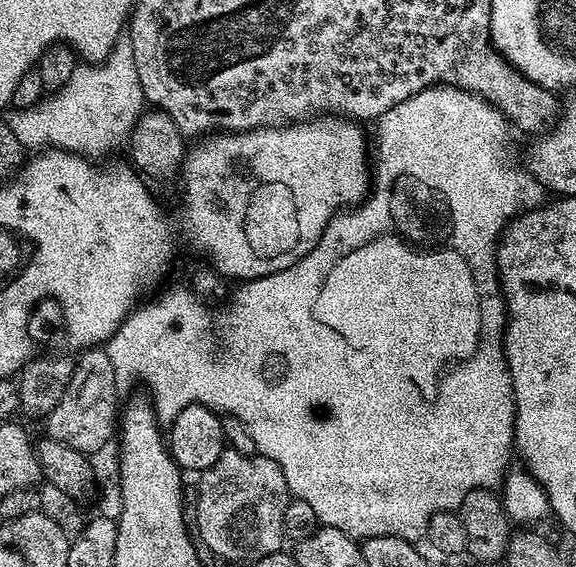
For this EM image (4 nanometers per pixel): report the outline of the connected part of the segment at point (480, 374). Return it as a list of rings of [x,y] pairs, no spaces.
[[[432,85],[429,89],[411,95],[411,99],[391,107],[391,111],[383,114],[376,122],[375,128],[377,128],[377,153],[375,149],[375,164],[371,169],[371,188],[365,200],[360,205],[350,208],[348,211],[342,211],[336,217],[331,218],[329,226],[323,231],[323,235],[319,239],[319,243],[315,243],[315,247],[311,247],[311,251],[307,255],[303,255],[303,259],[299,259],[299,263],[295,263],[283,271],[275,271],[275,275],[267,275],[254,281],[238,284],[236,286],[237,291],[234,293],[233,298],[230,299],[229,305],[223,306],[218,311],[217,318],[214,321],[212,311],[205,306],[208,304],[196,292],[188,291],[189,293],[184,293],[181,289],[169,289],[166,293],[159,294],[154,301],[147,302],[148,300],[146,300],[144,303],[138,304],[137,308],[125,318],[125,322],[117,328],[115,335],[109,337],[104,350],[111,359],[111,367],[115,367],[118,382],[125,383],[125,381],[137,380],[142,381],[149,388],[150,395],[148,394],[148,396],[151,398],[153,411],[157,414],[158,422],[171,423],[179,415],[179,411],[183,411],[183,407],[191,407],[192,405],[202,405],[218,415],[237,417],[239,423],[243,423],[243,427],[247,427],[251,439],[255,439],[257,453],[275,463],[279,463],[290,494],[296,500],[309,504],[315,510],[318,522],[324,528],[338,529],[354,539],[398,537],[404,541],[417,543],[420,542],[420,537],[422,540],[428,534],[431,515],[435,515],[439,511],[460,510],[466,495],[476,489],[496,490],[504,482],[505,474],[510,468],[509,456],[514,456],[515,453],[513,444],[515,395],[513,394],[513,384],[511,383],[511,375],[505,358],[505,319],[507,314],[505,312],[505,298],[501,295],[501,282],[497,279],[496,244],[506,225],[517,214],[526,213],[528,209],[535,209],[546,200],[547,190],[545,186],[538,183],[537,178],[529,172],[524,164],[513,165],[513,145],[509,142],[511,126],[504,114],[497,109],[496,105],[484,101],[479,95],[469,93],[465,89],[456,89],[454,85]]]

